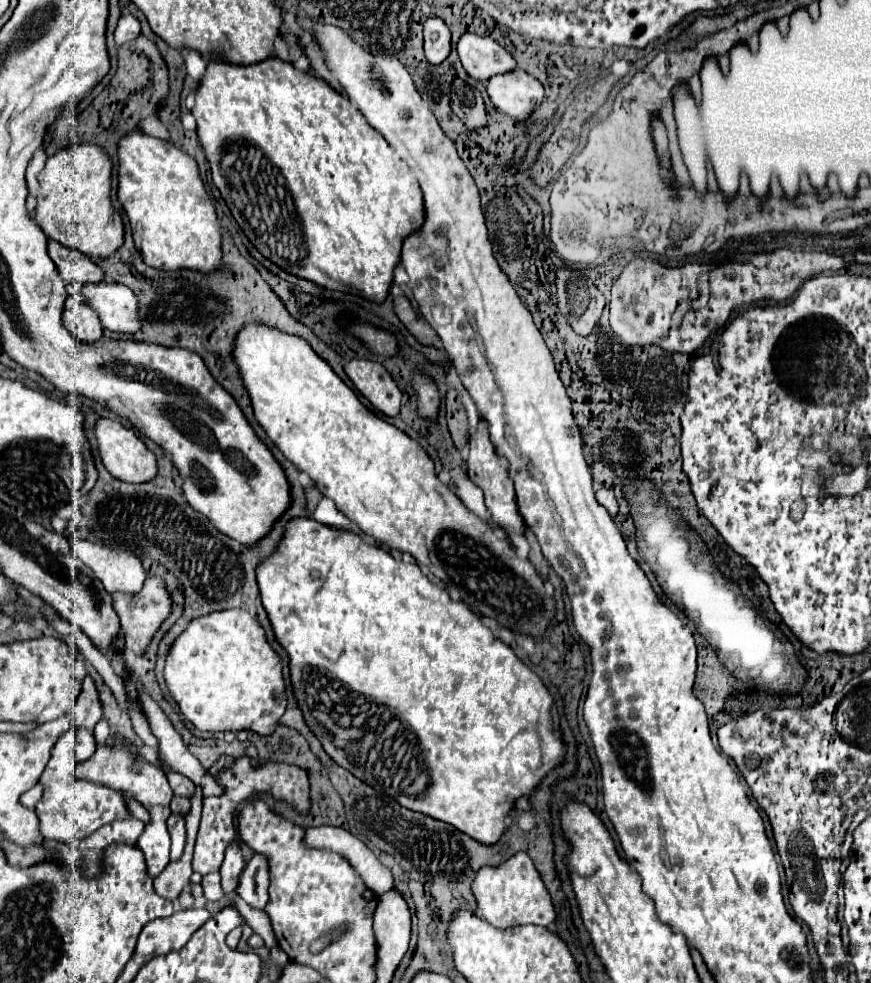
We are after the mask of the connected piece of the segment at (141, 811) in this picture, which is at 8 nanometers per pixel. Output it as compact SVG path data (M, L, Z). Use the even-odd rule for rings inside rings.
M124 796L124 800L126 800L126 808L128 808L128 812L130 812L130 816L134 816L134 818L140 818L144 824L148 824L148 810L138 802L138 800L134 800L132 796Z

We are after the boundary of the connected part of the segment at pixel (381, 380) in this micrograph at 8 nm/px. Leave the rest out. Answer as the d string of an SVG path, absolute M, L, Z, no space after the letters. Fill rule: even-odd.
M350 360L344 366L348 378L370 404L386 416L398 416L402 392L386 372L386 368L372 360Z

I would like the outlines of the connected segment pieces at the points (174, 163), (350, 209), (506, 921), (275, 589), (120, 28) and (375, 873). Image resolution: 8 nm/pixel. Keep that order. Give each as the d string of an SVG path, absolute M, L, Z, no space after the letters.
M140 130L118 140L118 202L128 214L134 244L148 266L210 272L220 268L220 224L194 158Z
M270 56L258 64L230 64L224 62L222 58L212 58L206 66L204 76L198 82L196 88L196 104L192 108L192 116L196 118L198 124L198 140L204 146L206 158L210 162L210 172L212 172L212 182L220 190L224 202L228 204L232 216L248 236L248 240L258 248L258 252L278 264L282 270L296 274L300 278L312 280L316 284L322 284L332 290L342 290L342 292L360 292L362 296L382 302L388 296L390 282L392 282L392 270L396 262L400 260L400 246L404 236L410 232L416 232L420 224L424 222L424 206L422 206L422 196L420 196L420 186L416 184L414 176L402 166L400 156L394 152L394 148L386 142L386 138L376 132L364 116L354 108L354 104L336 92L326 80L316 78L310 72L298 70L294 64L284 62L278 56Z
M518 852L498 866L482 866L472 882L472 894L476 898L476 914L496 928L516 924L550 926L556 918L550 894L546 892L540 874L526 852Z
M292 518L286 522L284 536L278 542L276 550L268 558L264 558L262 564L258 564L256 580L260 588L262 606L268 614L274 636L290 658L290 680L294 684L294 696L298 700L298 708L302 710L308 728L322 742L326 754L338 766L346 768L374 790L392 796L398 804L414 812L422 812L436 820L448 822L472 836L474 840L494 844L506 830L504 816L512 808L514 800L518 796L530 796L530 792L540 784L544 774L562 762L564 742L558 730L558 718L556 732L552 728L554 700L544 682L514 654L514 650L506 642L498 640L492 634L492 630L486 628L464 602L454 602L444 588L432 584L422 574L418 564L396 562L388 550L364 542L362 536L350 530L332 528L312 518Z
M122 16L118 20L116 32L114 32L114 40L116 40L118 46L122 46L122 44L134 40L138 34L140 34L140 22L134 16Z
M318 826L308 828L302 840L308 848L318 850L332 850L340 856L348 858L352 868L360 872L360 878L364 880L366 888L370 888L374 894L382 896L392 888L392 874L386 866L382 866L376 856L366 848L366 844L350 834L344 828L336 826Z

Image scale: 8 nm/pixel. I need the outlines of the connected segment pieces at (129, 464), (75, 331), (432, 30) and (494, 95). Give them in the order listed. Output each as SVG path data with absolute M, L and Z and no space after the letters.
M98 418L94 422L94 436L98 440L98 452L100 452L102 464L114 478L140 484L140 482L148 482L156 476L156 456L146 448L146 444L138 438L138 434L132 428L126 428L118 420Z
M70 304L62 314L64 328L82 342L96 342L102 336L102 326L96 312L88 304Z
M442 18L424 22L424 50L430 64L440 64L450 54L450 30Z
M520 68L492 76L486 90L492 104L516 120L526 118L544 98L544 86L540 80Z

